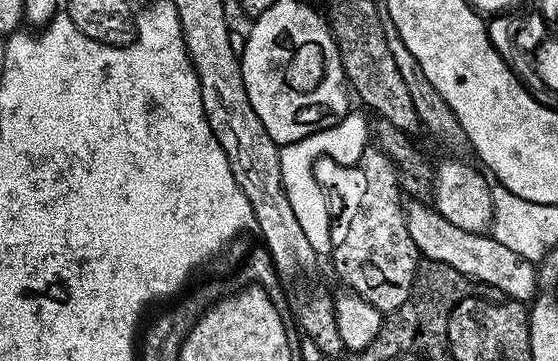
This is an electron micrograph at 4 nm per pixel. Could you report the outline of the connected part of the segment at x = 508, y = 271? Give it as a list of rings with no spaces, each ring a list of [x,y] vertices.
[[[408,199],[403,202],[403,207],[406,231],[410,231],[421,258],[454,267],[473,281],[488,285],[489,290],[505,293],[502,295],[513,301],[528,303],[535,298],[538,269],[533,262],[514,255],[510,247],[502,247],[502,243],[495,241],[487,232],[471,233],[462,231],[462,227],[454,227],[454,223],[450,223],[450,219],[443,217],[431,204]]]

